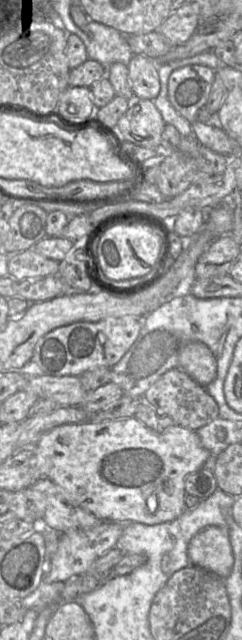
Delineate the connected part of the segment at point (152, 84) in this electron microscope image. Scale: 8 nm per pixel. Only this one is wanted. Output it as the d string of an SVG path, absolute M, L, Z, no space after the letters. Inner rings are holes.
M134 55L127 67L134 97L154 100L160 92L158 59Z

